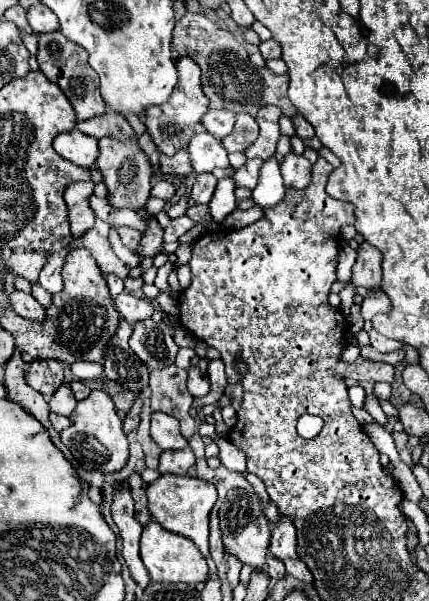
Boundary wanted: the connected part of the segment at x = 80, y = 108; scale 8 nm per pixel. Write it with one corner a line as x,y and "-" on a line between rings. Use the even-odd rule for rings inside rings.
59,30
49,32
49,34
39,34
37,62
39,62
41,72
51,82
55,82
63,90
63,94
69,98
69,102
75,108
77,120
89,120
93,116
105,114
105,102
99,92
99,76
95,74
95,70
91,70
91,66
87,62
87,52
81,46
75,46
75,42
63,38
63,34

